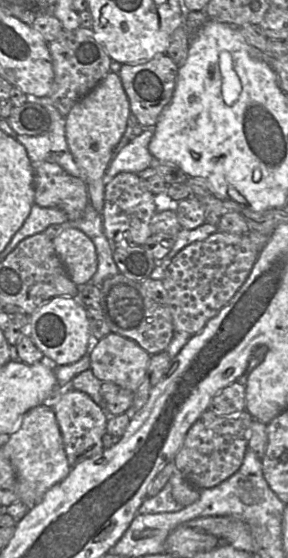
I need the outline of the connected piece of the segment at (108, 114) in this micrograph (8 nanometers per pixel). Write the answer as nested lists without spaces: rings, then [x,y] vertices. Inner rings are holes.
[[[109,71],[93,90],[74,104],[66,116],[65,135],[69,150],[87,185],[89,202],[100,214],[104,208],[105,174],[130,113],[129,100],[119,74]]]

